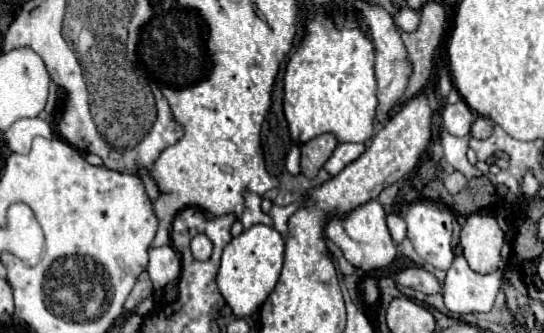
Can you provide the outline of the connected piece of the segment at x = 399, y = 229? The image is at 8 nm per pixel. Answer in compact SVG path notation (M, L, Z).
M388 214L386 216L386 224L388 224L388 230L392 234L392 240L396 244L400 244L406 238L406 222L396 214Z

